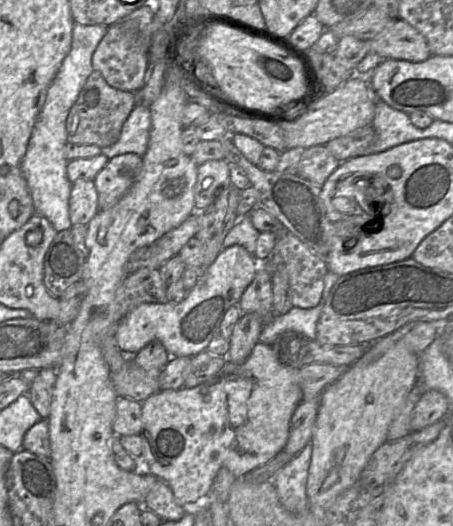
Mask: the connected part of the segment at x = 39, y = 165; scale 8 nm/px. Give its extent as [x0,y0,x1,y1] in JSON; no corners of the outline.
[21,23,109,232]

